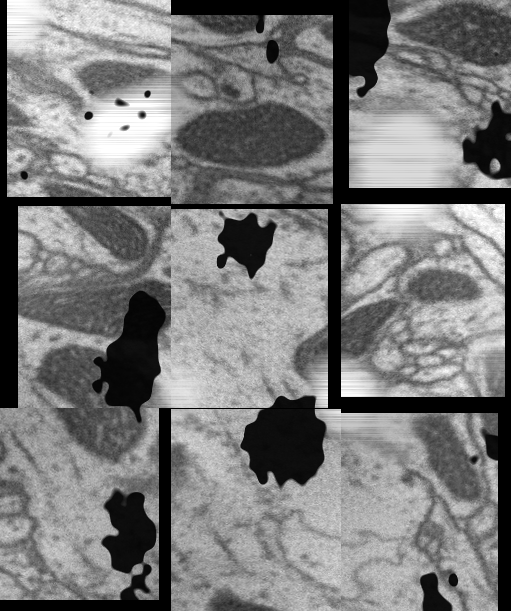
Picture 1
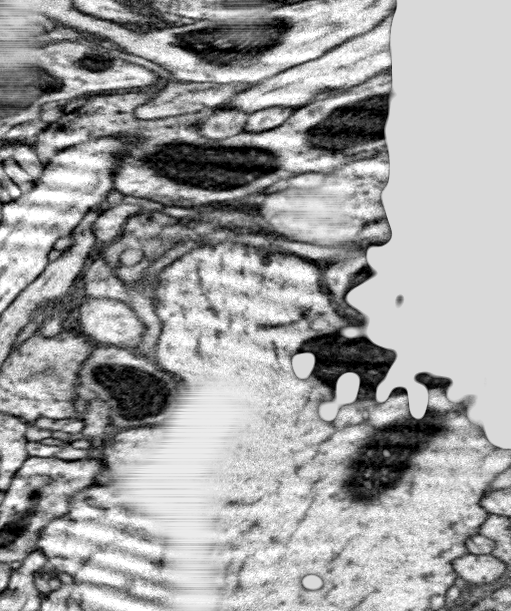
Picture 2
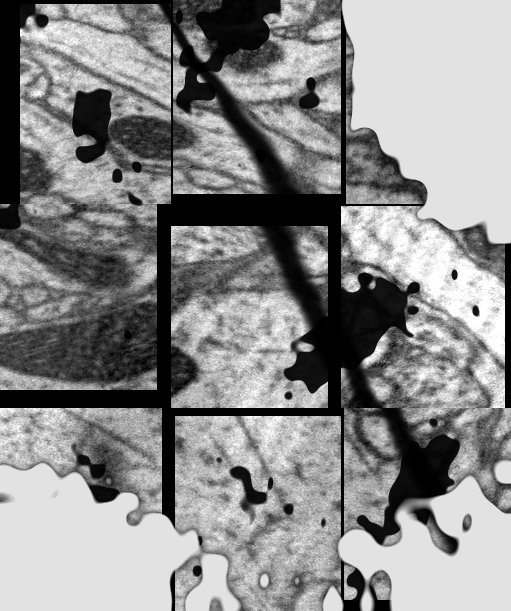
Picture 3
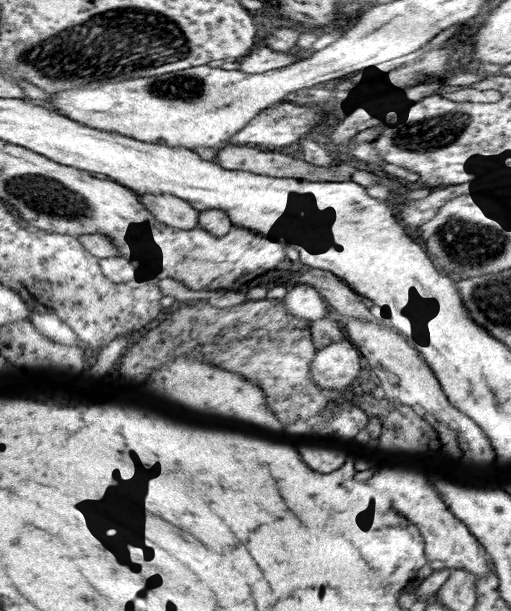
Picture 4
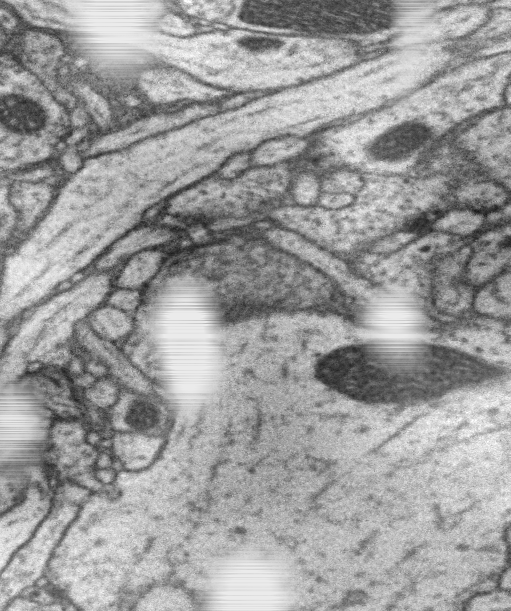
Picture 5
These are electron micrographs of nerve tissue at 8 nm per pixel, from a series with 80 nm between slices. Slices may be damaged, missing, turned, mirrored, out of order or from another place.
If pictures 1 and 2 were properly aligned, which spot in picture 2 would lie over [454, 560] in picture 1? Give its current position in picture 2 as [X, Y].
[22, 600]

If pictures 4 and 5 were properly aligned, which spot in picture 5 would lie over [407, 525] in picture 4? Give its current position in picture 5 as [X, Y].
[68, 542]

